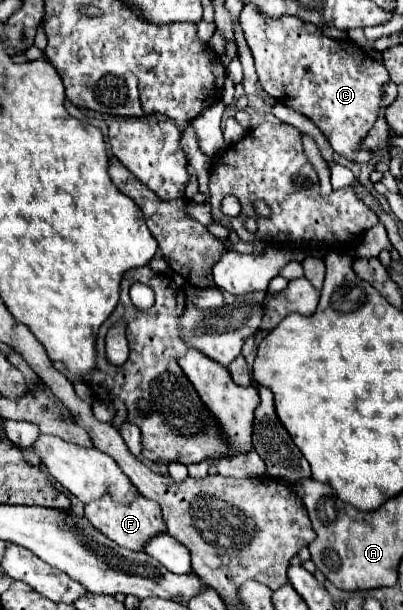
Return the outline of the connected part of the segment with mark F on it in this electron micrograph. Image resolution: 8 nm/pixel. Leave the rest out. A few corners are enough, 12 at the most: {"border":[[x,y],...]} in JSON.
{"border":[[142,494],[86,504],[84,516],[118,546],[142,550],[166,530],[158,504]]}

